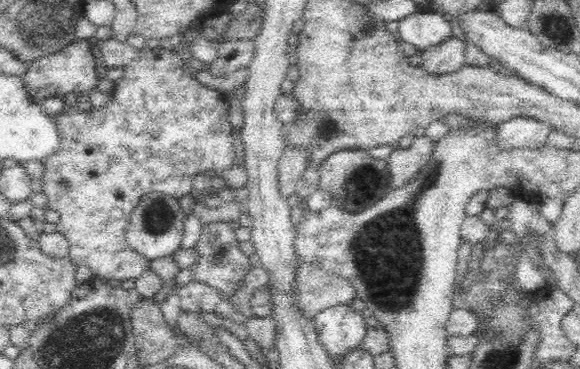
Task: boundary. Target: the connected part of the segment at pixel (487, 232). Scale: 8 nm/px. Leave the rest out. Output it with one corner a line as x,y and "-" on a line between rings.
466,216
462,222
460,239
464,245
480,246
484,253
492,251
501,242
501,233
504,230
511,231
511,220
508,217
498,220
496,226
488,226
480,216

